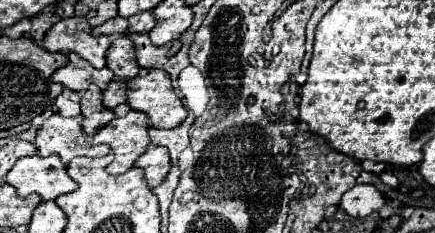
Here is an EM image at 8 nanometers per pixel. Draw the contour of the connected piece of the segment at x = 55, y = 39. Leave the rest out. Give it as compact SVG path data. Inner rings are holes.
M64 18L56 22L44 36L44 48L50 52L76 52L94 68L104 68L104 54L110 46L108 38L94 38L88 18Z

